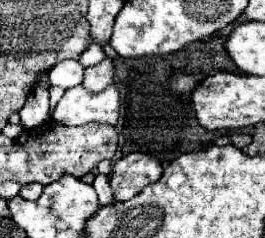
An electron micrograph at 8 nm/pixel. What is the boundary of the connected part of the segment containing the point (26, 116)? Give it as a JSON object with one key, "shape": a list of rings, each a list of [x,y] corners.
{"shape":[[[36,86],[32,90],[32,94],[28,96],[24,108],[20,110],[20,118],[22,118],[24,128],[36,128],[36,126],[44,124],[50,118],[50,94],[48,94],[48,88]]]}

